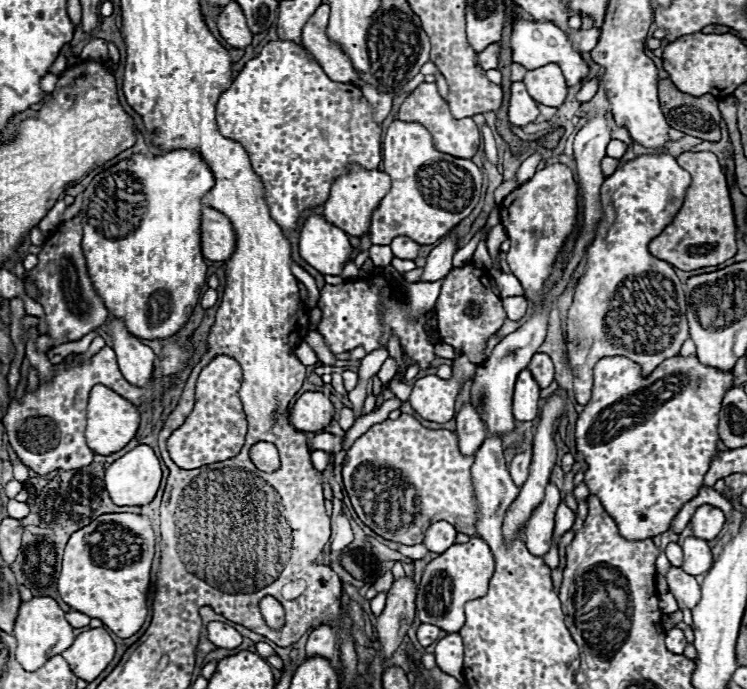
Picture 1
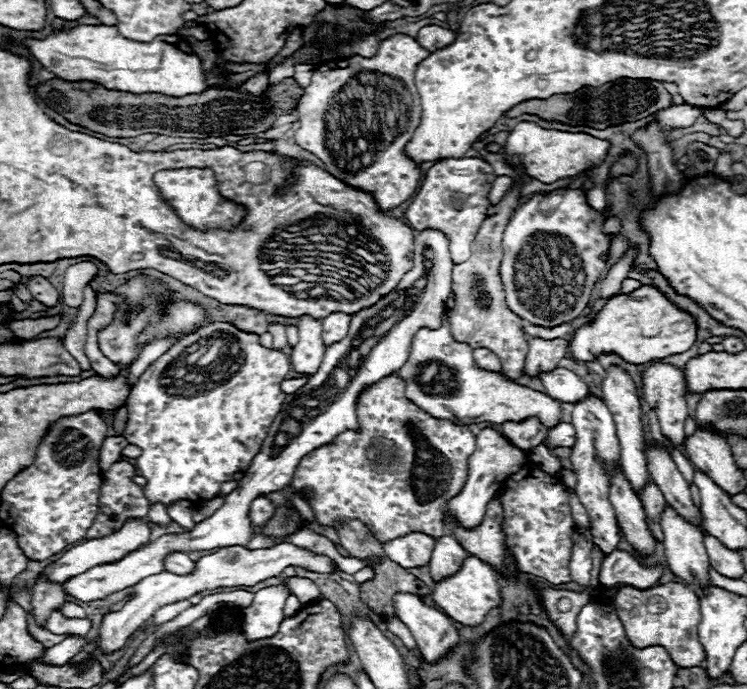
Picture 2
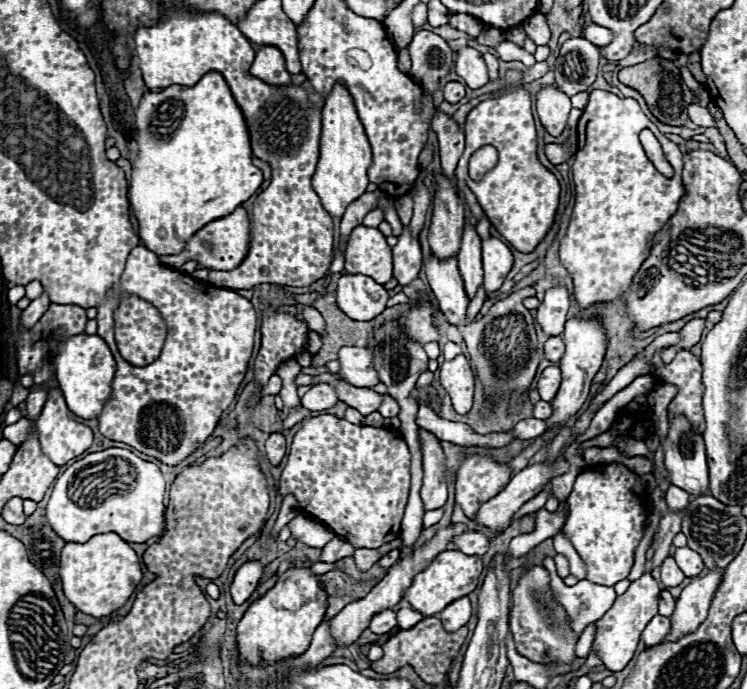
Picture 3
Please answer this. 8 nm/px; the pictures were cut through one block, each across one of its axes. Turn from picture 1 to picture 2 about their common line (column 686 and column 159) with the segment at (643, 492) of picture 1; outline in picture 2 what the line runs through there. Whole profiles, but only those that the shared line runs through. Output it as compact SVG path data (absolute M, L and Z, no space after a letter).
M210 322L198 328L152 362L126 400L130 418L124 430L126 440L142 448L136 468L148 480L148 486L144 486L148 502L166 506L174 500L190 500L194 504L212 500L224 482L234 480L238 472L246 472L282 410L286 394L280 390L280 384L288 370L290 362L284 354L260 346L256 334L246 334L226 322Z

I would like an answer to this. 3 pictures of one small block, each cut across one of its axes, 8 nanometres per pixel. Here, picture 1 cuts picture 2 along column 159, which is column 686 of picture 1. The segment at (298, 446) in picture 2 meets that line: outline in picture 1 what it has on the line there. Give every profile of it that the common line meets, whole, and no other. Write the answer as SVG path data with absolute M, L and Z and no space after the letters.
M690 536L684 540L682 548L684 548L684 564L682 564L684 572L698 576L706 574L712 568L712 552L704 540Z

